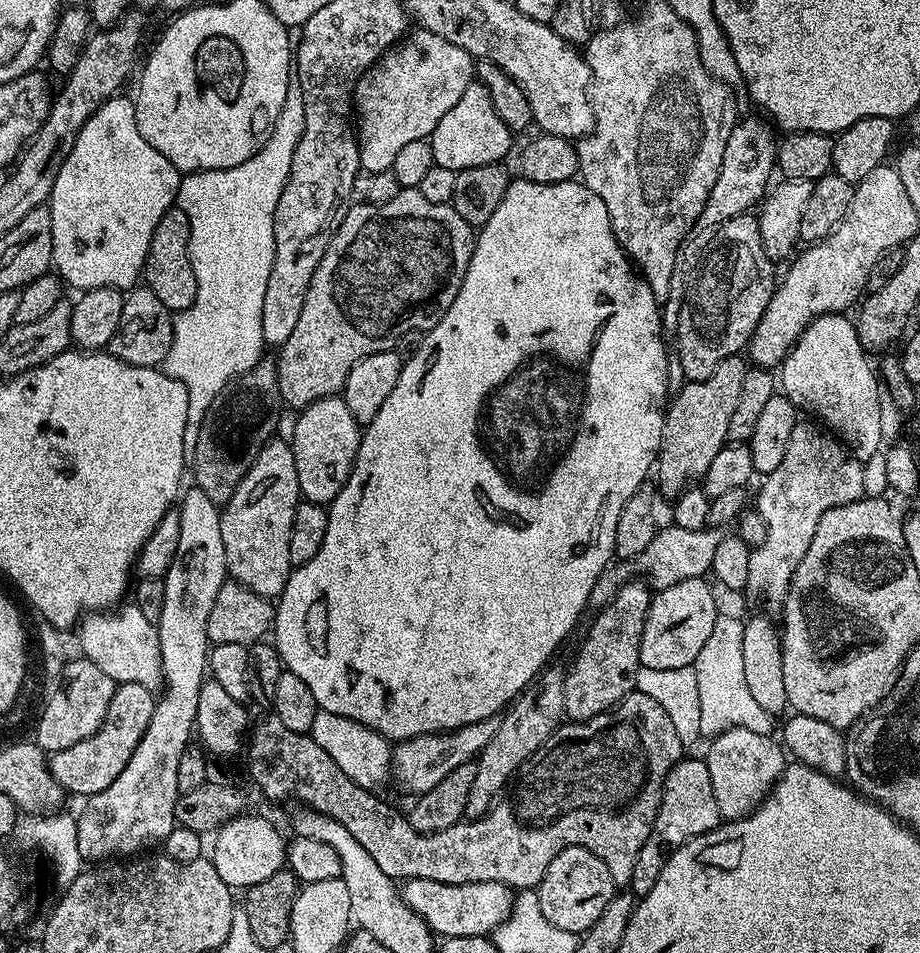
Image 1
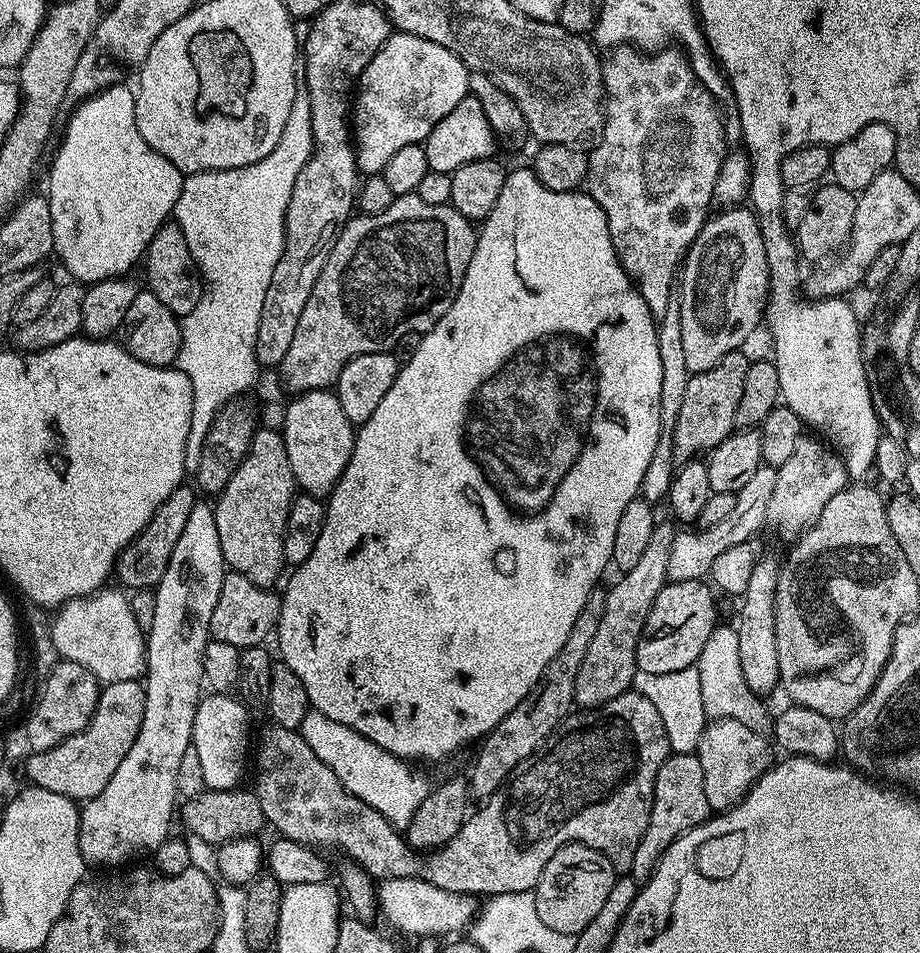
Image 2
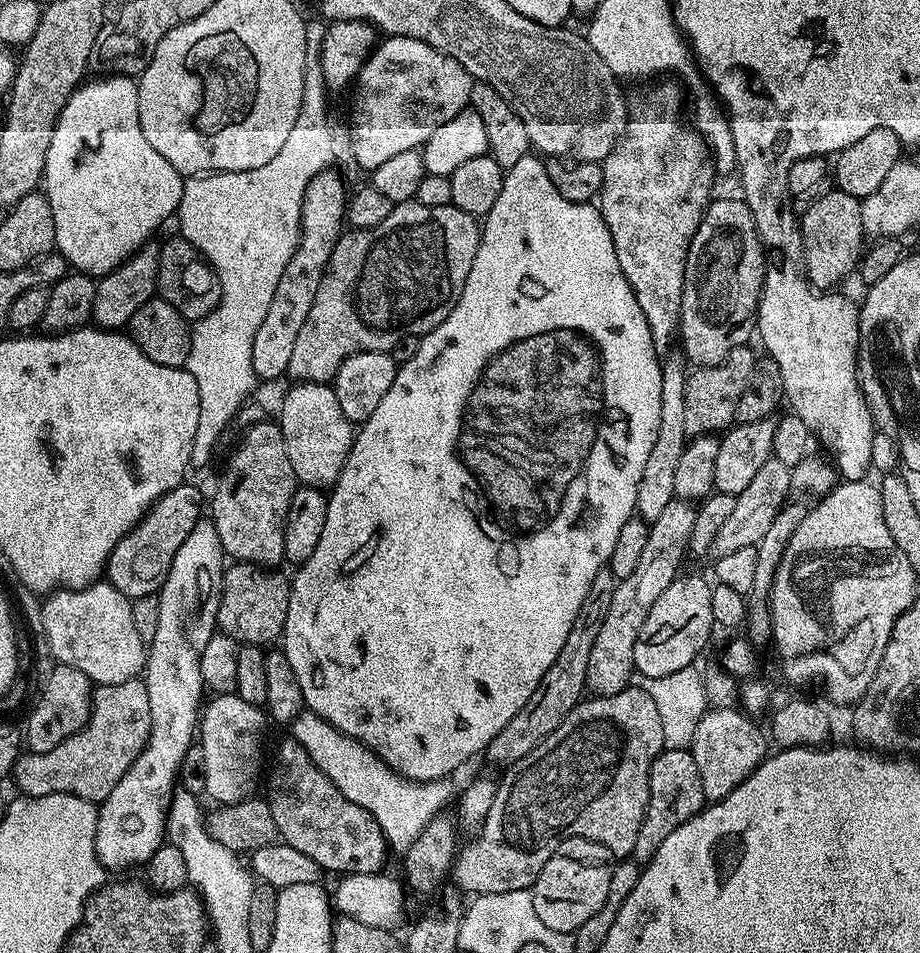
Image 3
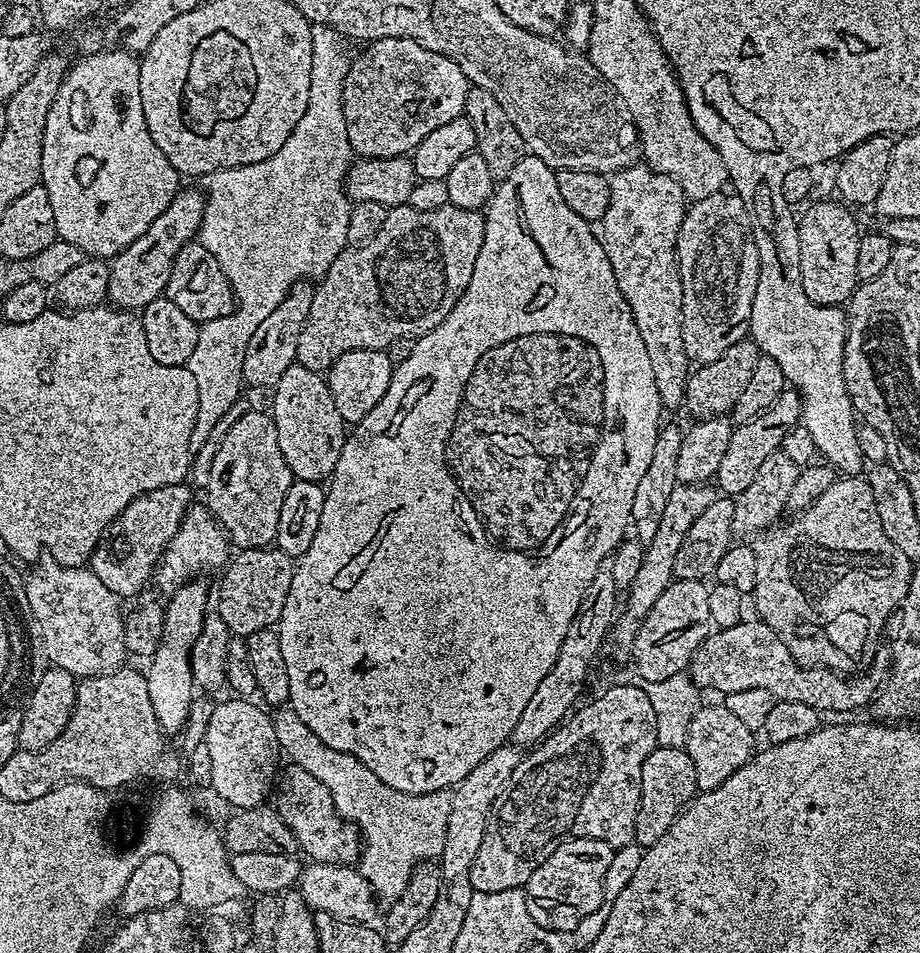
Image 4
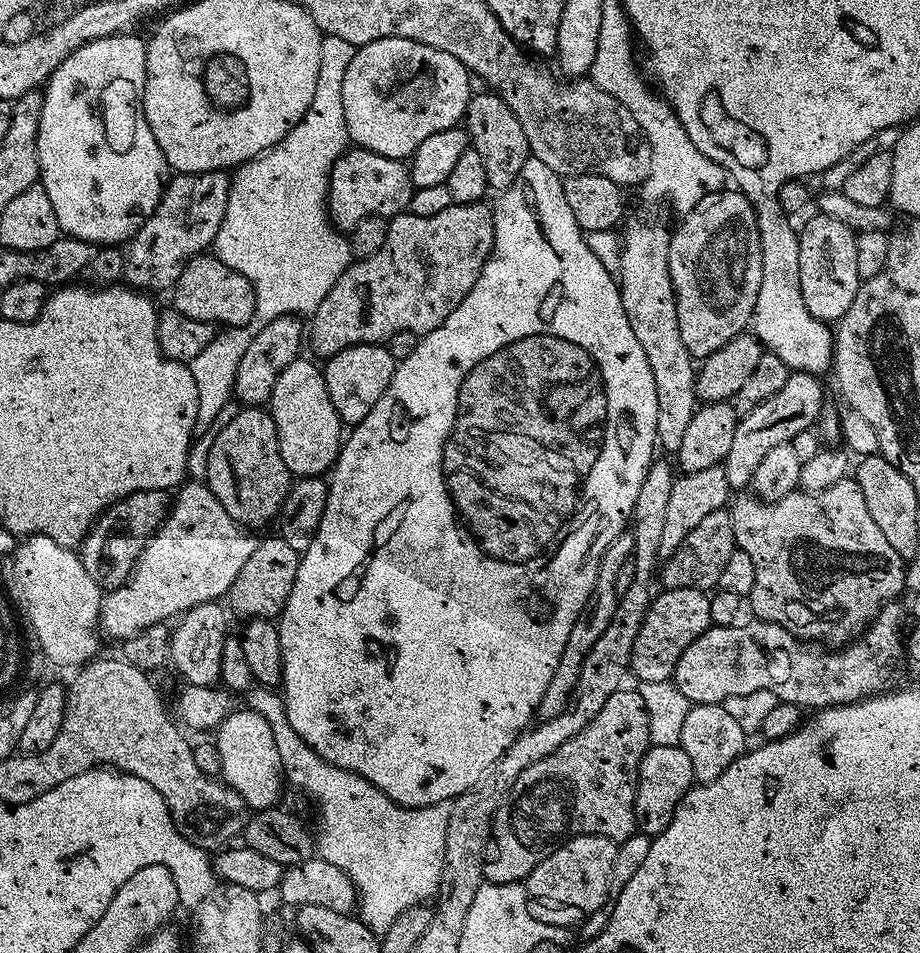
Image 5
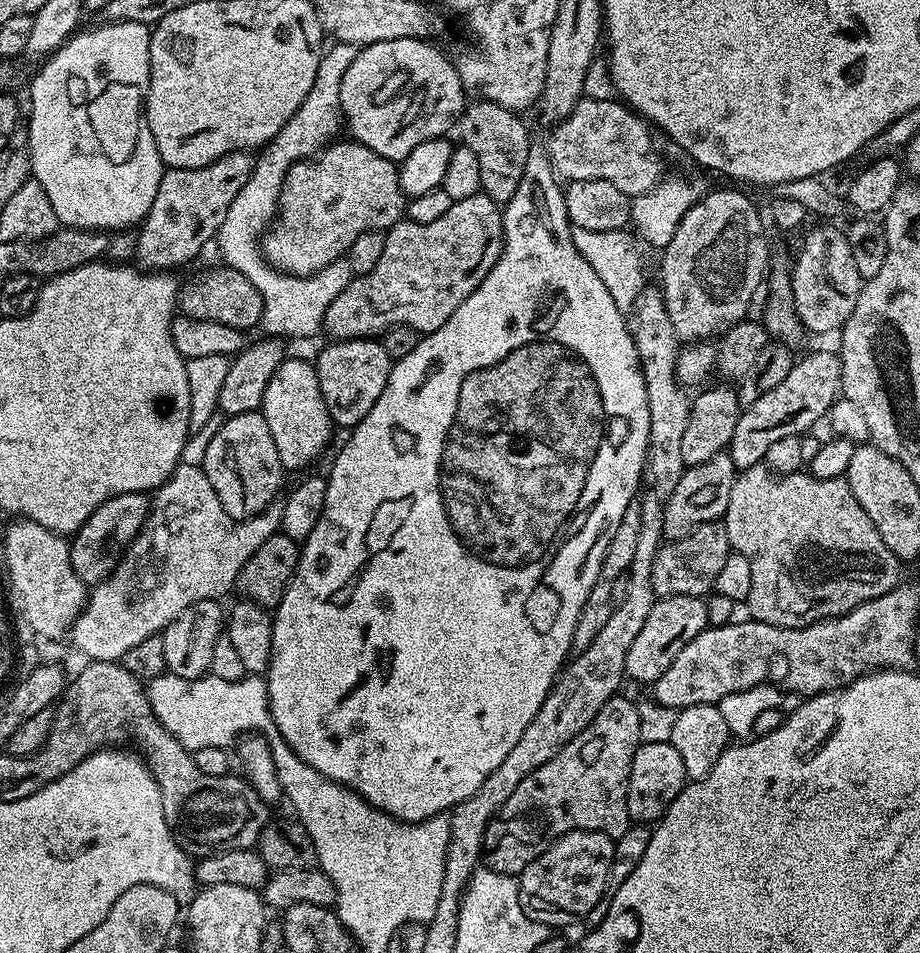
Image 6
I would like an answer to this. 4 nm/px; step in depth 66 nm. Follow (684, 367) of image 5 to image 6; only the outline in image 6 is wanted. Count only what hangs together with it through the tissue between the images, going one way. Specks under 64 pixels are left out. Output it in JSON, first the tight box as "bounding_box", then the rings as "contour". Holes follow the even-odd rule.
{"bounding_box":[630,287,692,498],"contour":[[[645,287],[630,309],[630,331],[640,359],[640,369],[646,382],[646,398],[650,406],[650,438],[648,439],[648,463],[646,476],[652,479],[651,491],[660,498],[667,498],[678,486],[686,465],[682,462],[682,437],[686,421],[690,419],[692,402],[685,385],[676,378],[676,363],[682,342],[676,336],[666,310],[661,289]]]}

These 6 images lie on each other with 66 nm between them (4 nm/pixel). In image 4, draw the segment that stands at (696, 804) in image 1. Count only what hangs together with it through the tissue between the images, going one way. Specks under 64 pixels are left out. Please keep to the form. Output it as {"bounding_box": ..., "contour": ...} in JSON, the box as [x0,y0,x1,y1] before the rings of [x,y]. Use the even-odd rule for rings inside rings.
{"bounding_box":[635,747,698,848],"contour":[[[657,747],[642,762],[642,794],[638,806],[638,822],[636,823],[635,843],[641,848],[649,848],[674,822],[680,813],[696,799],[698,789],[694,778],[694,762],[690,762],[690,754],[685,747]]]}

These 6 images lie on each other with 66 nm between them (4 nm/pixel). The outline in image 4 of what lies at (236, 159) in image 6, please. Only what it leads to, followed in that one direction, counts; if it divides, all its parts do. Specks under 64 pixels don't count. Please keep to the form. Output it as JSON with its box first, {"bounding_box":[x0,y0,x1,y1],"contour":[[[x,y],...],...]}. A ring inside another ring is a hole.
{"bounding_box":[107,190,205,313],"contour":[[[181,190],[176,197],[154,218],[154,226],[142,234],[126,250],[111,257],[108,269],[110,270],[110,284],[108,286],[107,303],[117,310],[135,313],[142,310],[150,302],[165,295],[170,282],[170,270],[174,266],[174,258],[178,258],[178,250],[186,246],[199,233],[200,223],[204,217],[205,193],[187,192]]]}

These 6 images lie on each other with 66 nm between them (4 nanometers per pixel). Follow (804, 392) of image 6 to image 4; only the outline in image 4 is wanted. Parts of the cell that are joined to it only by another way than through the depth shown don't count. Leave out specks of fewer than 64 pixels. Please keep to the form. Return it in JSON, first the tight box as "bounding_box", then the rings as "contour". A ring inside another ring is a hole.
{"bounding_box":[714,388,801,498],"contour":[[[786,388],[782,395],[776,400],[774,406],[768,408],[762,415],[758,415],[753,420],[747,420],[744,424],[737,424],[730,434],[730,446],[726,449],[726,454],[722,457],[722,462],[718,466],[714,484],[725,497],[735,498],[754,482],[756,472],[770,454],[776,452],[785,437],[792,428],[801,421],[801,398],[799,391],[793,388]]]}

